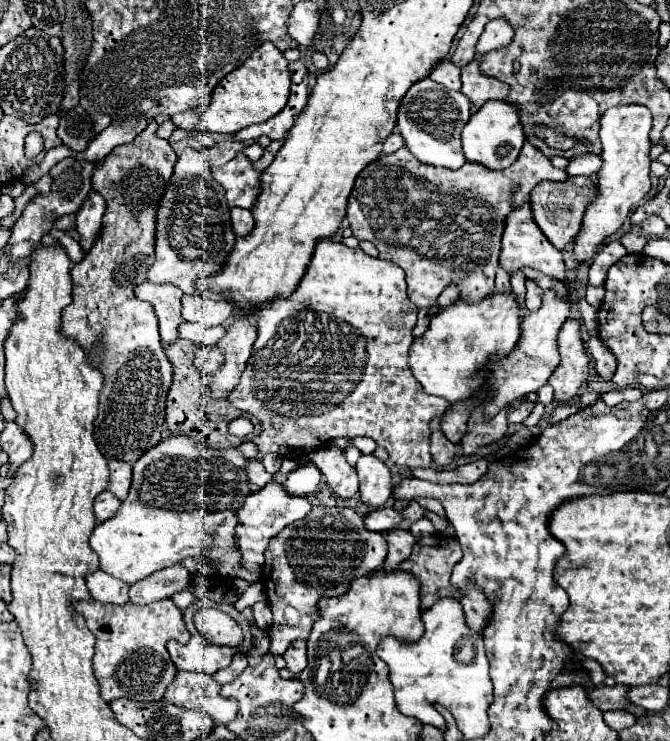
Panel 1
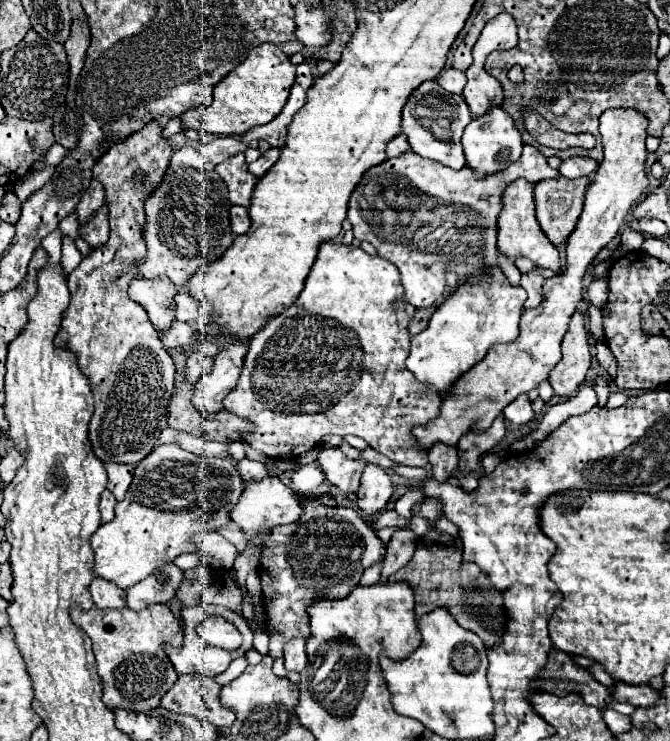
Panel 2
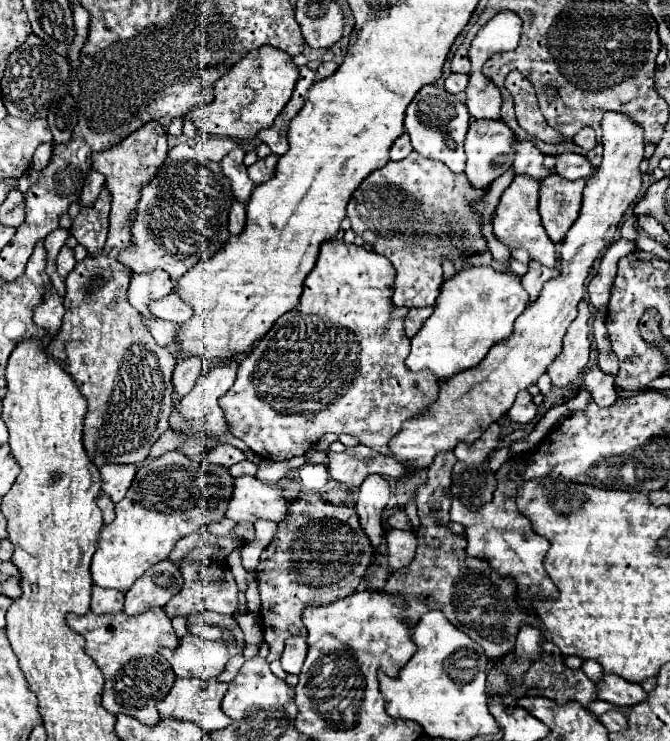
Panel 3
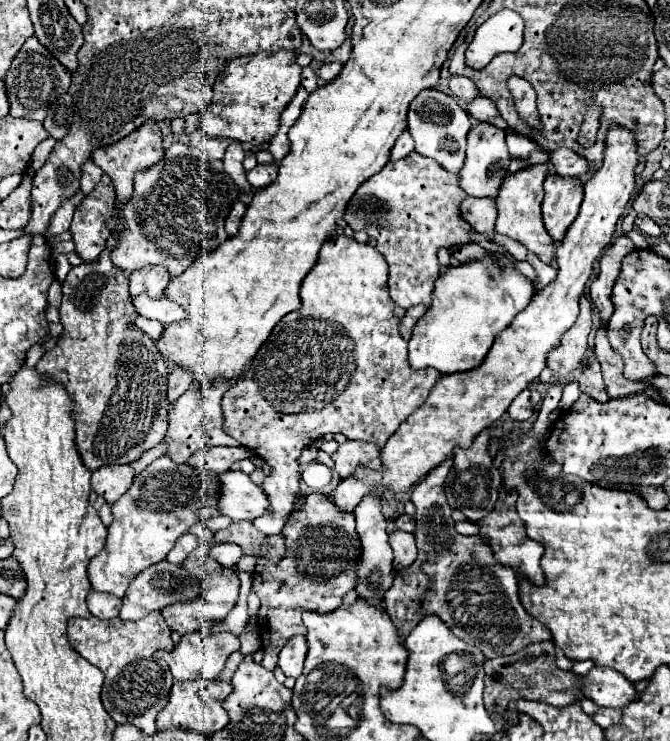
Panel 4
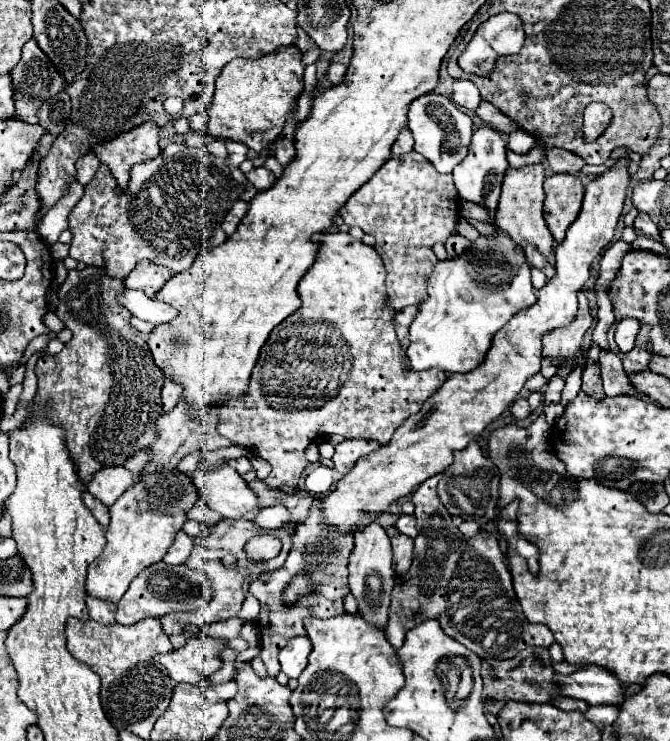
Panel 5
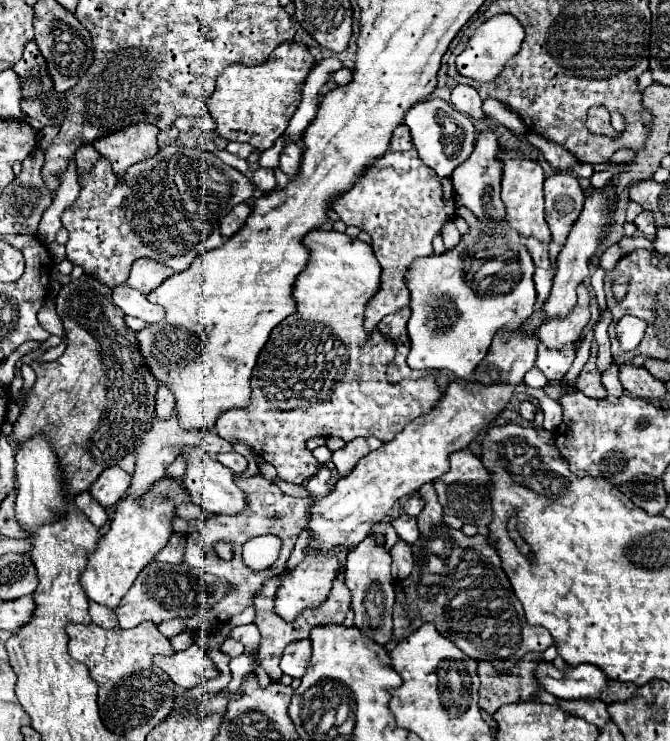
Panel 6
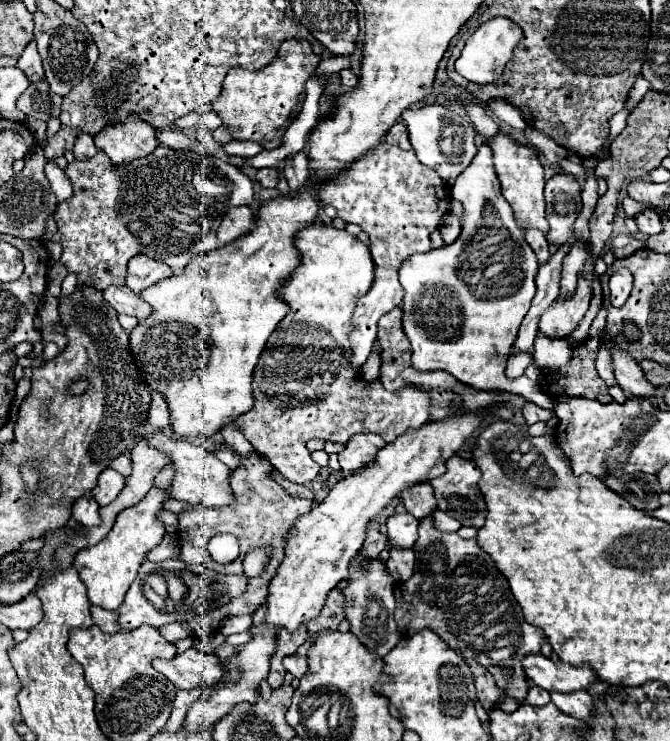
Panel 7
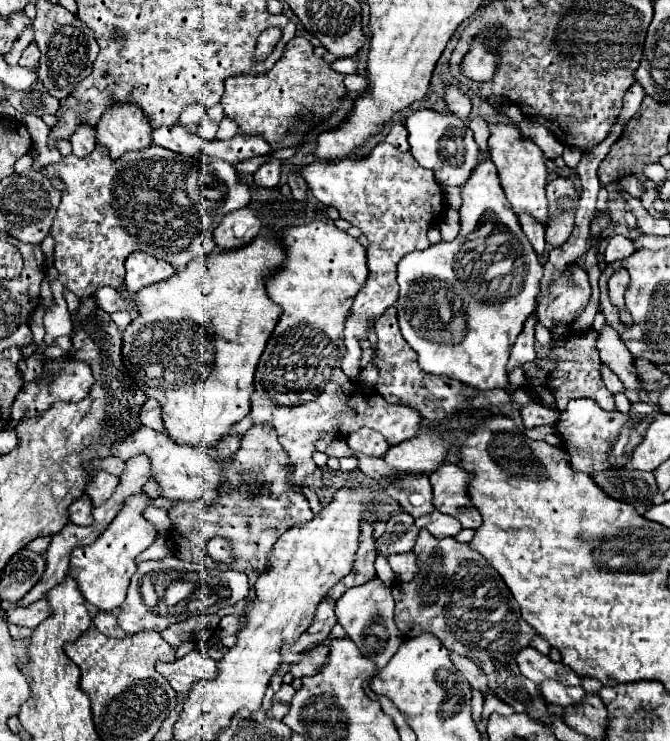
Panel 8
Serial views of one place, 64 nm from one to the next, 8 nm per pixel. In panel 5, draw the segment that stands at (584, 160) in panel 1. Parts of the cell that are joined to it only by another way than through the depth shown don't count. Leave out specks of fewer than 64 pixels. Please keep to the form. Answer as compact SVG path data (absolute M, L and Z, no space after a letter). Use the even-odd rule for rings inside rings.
M544 144L540 146L546 154L546 160L554 172L564 172L564 174L576 174L584 166L584 160L580 156L574 156L572 152L564 148L546 148Z

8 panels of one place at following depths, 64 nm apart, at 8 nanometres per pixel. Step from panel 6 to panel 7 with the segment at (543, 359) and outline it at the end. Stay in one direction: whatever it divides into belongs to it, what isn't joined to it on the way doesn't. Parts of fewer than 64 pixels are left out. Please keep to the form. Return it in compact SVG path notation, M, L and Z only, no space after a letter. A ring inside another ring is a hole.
M544 332L536 334L536 344L534 344L534 364L542 370L558 370L560 366L570 362L570 352L572 346L568 340L548 340Z

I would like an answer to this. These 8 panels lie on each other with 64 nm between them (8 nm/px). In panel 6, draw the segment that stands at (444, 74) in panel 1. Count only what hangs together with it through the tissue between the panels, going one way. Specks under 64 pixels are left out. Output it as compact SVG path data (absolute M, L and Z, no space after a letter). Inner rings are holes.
M456 86L452 90L452 98L450 102L454 104L454 108L462 114L468 114L474 120L484 120L484 112L482 112L482 104L480 104L480 96L472 86Z

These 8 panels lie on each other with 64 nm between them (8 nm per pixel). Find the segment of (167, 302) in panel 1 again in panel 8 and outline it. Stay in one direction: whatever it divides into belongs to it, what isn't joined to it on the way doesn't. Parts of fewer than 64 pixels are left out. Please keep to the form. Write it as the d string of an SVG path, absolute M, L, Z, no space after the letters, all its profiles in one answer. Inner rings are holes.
M146 252L128 254L128 260L126 260L126 286L134 294L144 286L168 280L174 274L176 274L176 270L160 258L148 256Z

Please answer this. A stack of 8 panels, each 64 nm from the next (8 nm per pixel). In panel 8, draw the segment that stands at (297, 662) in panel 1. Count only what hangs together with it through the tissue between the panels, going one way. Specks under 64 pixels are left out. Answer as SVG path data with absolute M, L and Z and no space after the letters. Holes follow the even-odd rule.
M320 644L318 652L310 652L298 664L290 666L290 674L294 678L312 676L312 674L320 672L320 668L324 668L324 664L328 664L328 644Z

